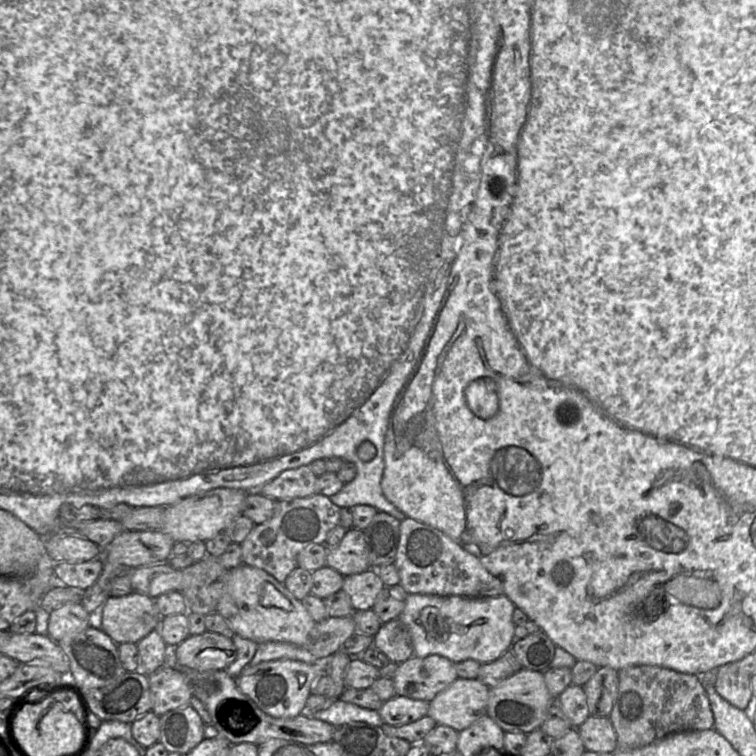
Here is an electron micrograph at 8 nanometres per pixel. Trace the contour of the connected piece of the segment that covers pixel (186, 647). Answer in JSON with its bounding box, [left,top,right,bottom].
[174,631,237,671]

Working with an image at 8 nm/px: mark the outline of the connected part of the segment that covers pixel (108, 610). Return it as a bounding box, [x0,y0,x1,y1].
[95,592,162,645]

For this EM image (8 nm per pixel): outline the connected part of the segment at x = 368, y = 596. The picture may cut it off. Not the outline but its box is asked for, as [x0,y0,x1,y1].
[342,569,384,611]

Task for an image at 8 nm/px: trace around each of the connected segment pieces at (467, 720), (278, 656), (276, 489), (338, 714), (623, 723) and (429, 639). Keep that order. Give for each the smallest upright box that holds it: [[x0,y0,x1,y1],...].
[[427,677,489,732],[248,642,314,666],[256,465,317,501],[309,698,384,728],[609,665,714,750],[397,594,515,664]]

